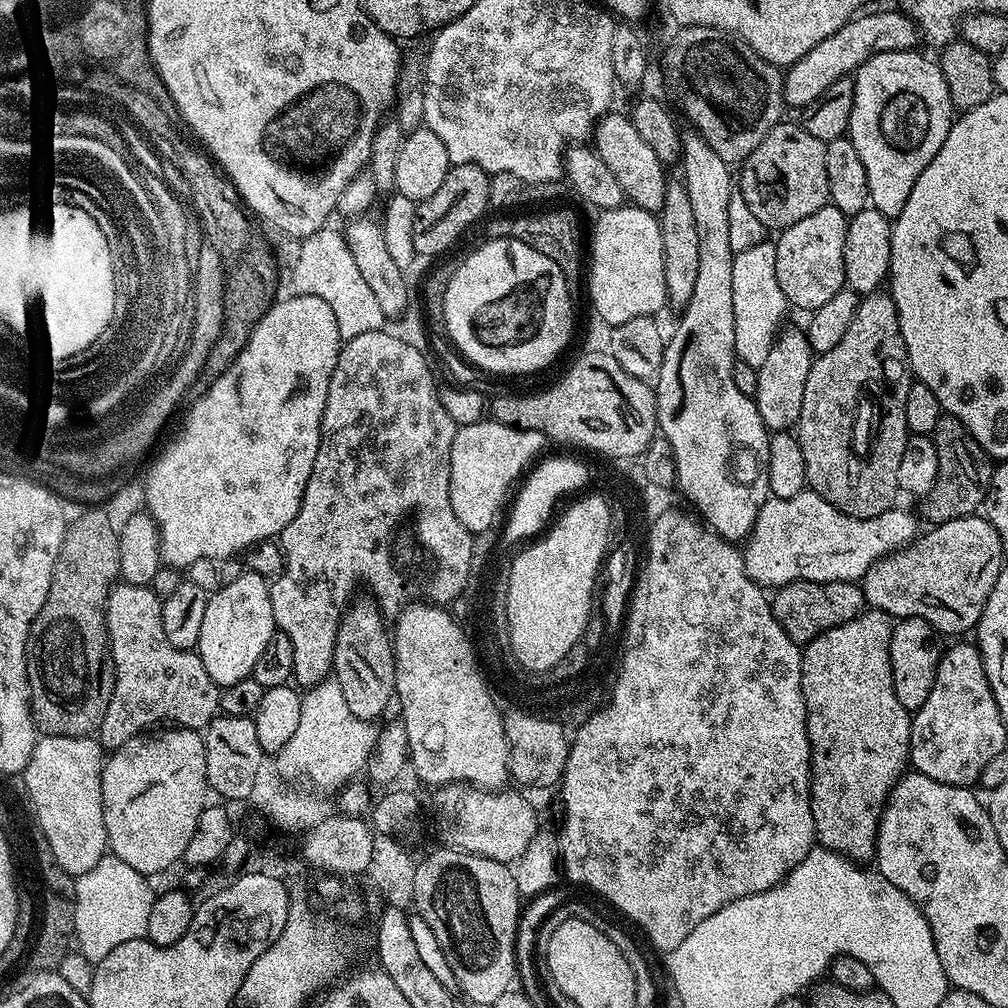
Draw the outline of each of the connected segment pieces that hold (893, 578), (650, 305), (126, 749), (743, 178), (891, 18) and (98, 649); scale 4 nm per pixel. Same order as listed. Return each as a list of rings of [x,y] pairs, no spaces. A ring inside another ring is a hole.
[[[984,514],[954,518],[927,530],[929,532],[925,536],[924,533],[917,535],[905,548],[899,548],[870,566],[870,570],[862,577],[865,605],[869,609],[886,613],[890,618],[920,616],[941,634],[949,632],[956,636],[959,632],[971,633],[982,618],[986,598],[990,598],[990,590],[994,590],[998,574],[1006,567],[1006,550],[1002,546],[1002,538],[998,538],[998,530],[994,530]]]
[[[635,206],[605,208],[599,213],[592,228],[592,273],[587,273],[586,288],[592,295],[595,315],[610,325],[630,322],[630,318],[656,316],[668,304],[666,294],[666,270],[662,254],[662,230],[659,219],[653,213]]]
[[[176,726],[171,730],[156,730],[134,737],[103,761],[101,790],[104,792],[104,813],[110,818],[107,840],[114,855],[144,875],[158,874],[168,869],[175,860],[183,857],[186,842],[190,842],[194,826],[198,826],[198,818],[206,807],[207,800],[204,799],[210,796],[203,735],[199,731]],[[139,796],[152,796],[156,805],[132,804],[132,800]]]
[[[781,122],[774,125],[766,138],[758,142],[758,146],[742,162],[744,168],[738,172],[738,189],[744,195],[747,206],[760,223],[768,230],[783,230],[794,226],[794,222],[802,222],[814,210],[822,210],[822,206],[829,204],[828,183],[826,182],[826,150],[825,141],[814,138],[799,123],[787,124]]]
[[[899,10],[867,12],[853,16],[837,32],[830,34],[830,38],[822,38],[814,50],[802,54],[802,58],[787,65],[783,73],[784,103],[789,109],[807,108],[827,88],[834,86],[838,78],[852,76],[862,66],[862,62],[869,60],[876,52],[911,52],[921,43],[920,27],[906,13]]]
[[[92,513],[81,519],[65,540],[64,552],[58,553],[58,562],[54,562],[54,574],[50,582],[50,594],[38,614],[34,618],[32,629],[28,635],[28,689],[32,695],[32,721],[45,736],[89,736],[99,729],[104,721],[106,706],[110,706],[110,694],[116,688],[116,663],[112,661],[112,647],[108,641],[108,596],[121,579],[119,566],[120,533],[114,520],[106,520],[100,513]]]

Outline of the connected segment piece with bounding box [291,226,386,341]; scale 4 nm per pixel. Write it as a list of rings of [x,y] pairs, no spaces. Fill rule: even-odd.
[[[325,226],[301,241],[300,258],[292,273],[291,285],[297,295],[316,296],[330,306],[337,319],[341,341],[381,331],[385,327],[386,317],[375,300],[373,290],[367,285],[366,278],[359,273],[339,229]]]

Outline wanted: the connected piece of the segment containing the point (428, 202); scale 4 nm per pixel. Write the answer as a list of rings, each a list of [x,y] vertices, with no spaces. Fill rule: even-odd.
[[[454,164],[449,168],[442,186],[438,186],[438,191],[430,194],[430,198],[416,204],[413,220],[413,246],[417,257],[440,258],[451,253],[456,248],[454,246],[459,242],[460,235],[468,227],[471,229],[481,219],[479,216],[484,211],[489,211],[490,182],[488,177],[489,173],[473,164]]]

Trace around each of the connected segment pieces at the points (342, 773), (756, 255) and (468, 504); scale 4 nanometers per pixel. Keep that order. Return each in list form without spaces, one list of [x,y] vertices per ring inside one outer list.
[[[325,678],[303,693],[298,726],[290,742],[275,753],[278,770],[285,781],[305,780],[312,787],[309,789],[317,793],[336,794],[365,771],[377,735],[378,728],[373,721],[358,718],[350,711],[350,706],[346,706],[342,686],[338,686],[334,678]]]
[[[763,242],[734,255],[734,346],[736,359],[760,369],[762,362],[770,355],[777,336],[785,323],[784,315],[790,312],[790,305],[778,286],[778,274],[774,270],[776,245]]]
[[[483,418],[474,425],[457,427],[454,446],[450,450],[450,507],[454,509],[458,522],[462,522],[462,526],[466,526],[468,532],[479,534],[495,522],[496,515],[499,514],[500,507],[508,496],[508,487],[516,479],[517,481],[521,479],[525,469],[541,455],[539,452],[543,450],[544,444],[546,445],[546,437],[540,432],[525,428],[511,428],[491,418]]]

